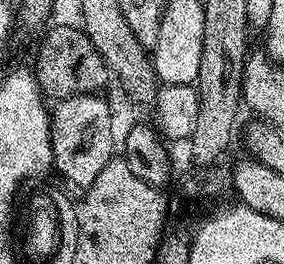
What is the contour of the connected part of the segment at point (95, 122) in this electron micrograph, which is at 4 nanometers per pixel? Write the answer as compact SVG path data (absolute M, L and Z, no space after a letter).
M74 94L73 97L60 99L50 113L54 169L80 190L86 190L93 184L105 164L114 157L117 148L113 114L108 102L102 98L94 94Z

